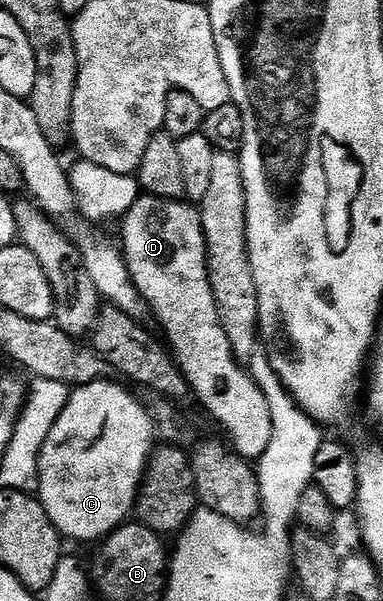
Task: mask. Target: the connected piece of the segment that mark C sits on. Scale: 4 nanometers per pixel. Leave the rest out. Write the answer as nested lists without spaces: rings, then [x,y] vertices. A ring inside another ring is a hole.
[[[100,378],[89,385],[74,387],[63,414],[59,414],[59,422],[51,426],[51,434],[47,434],[47,442],[43,442],[37,492],[51,522],[62,537],[68,539],[70,536],[73,540],[97,542],[130,519],[155,447],[155,431],[146,407],[124,388],[124,383],[112,384],[110,380]]]

